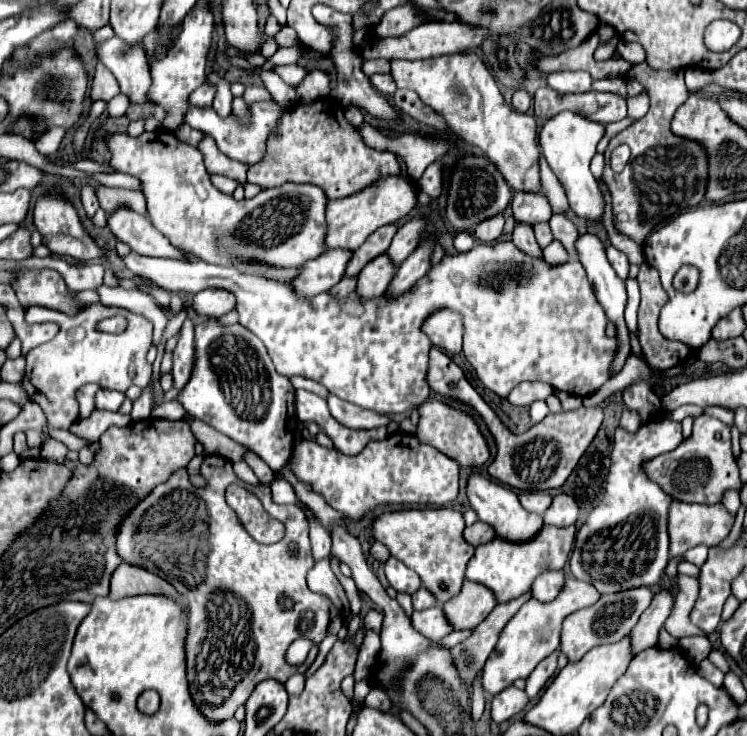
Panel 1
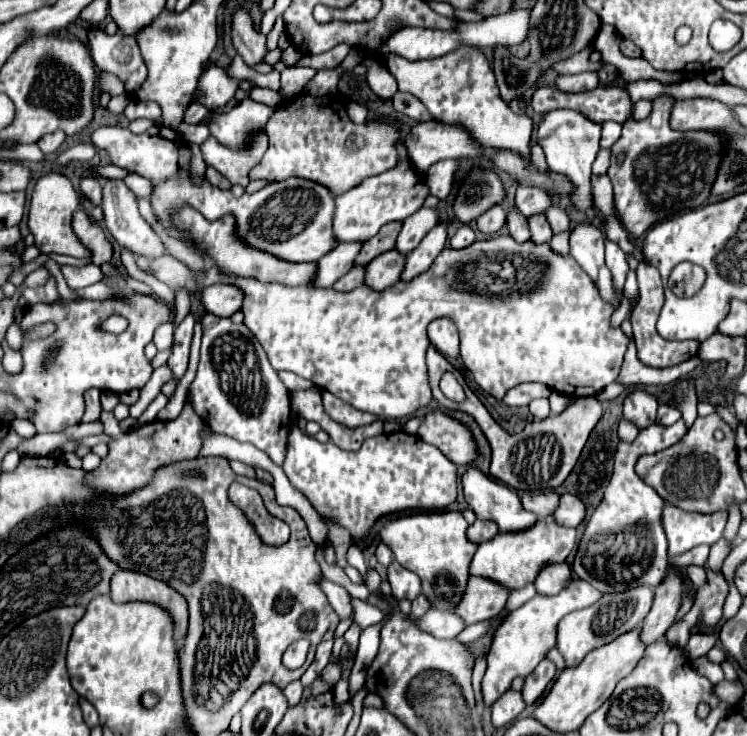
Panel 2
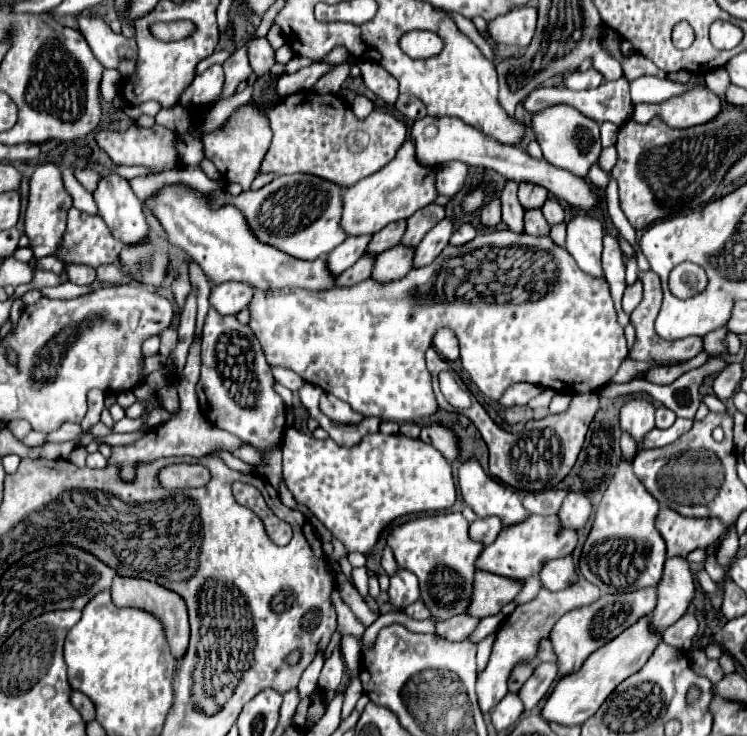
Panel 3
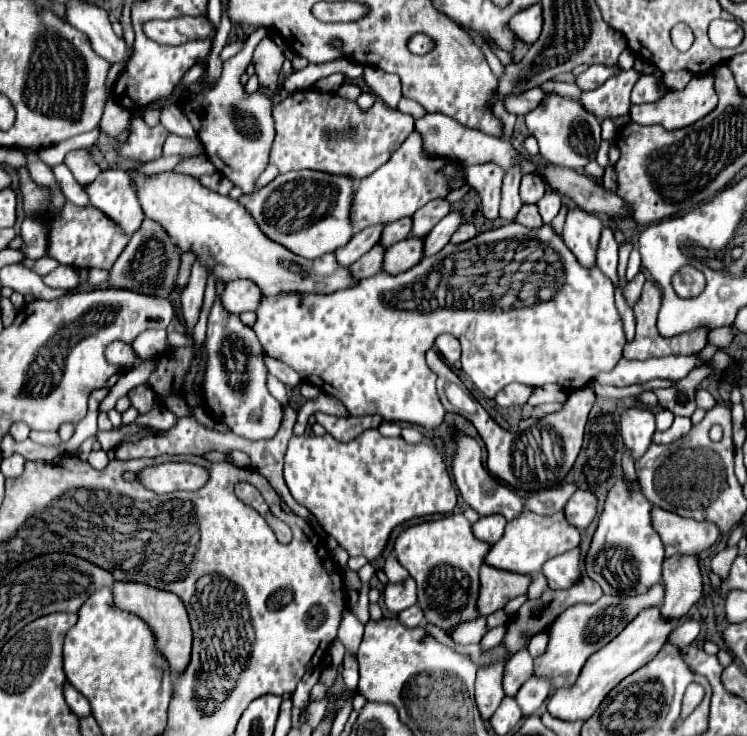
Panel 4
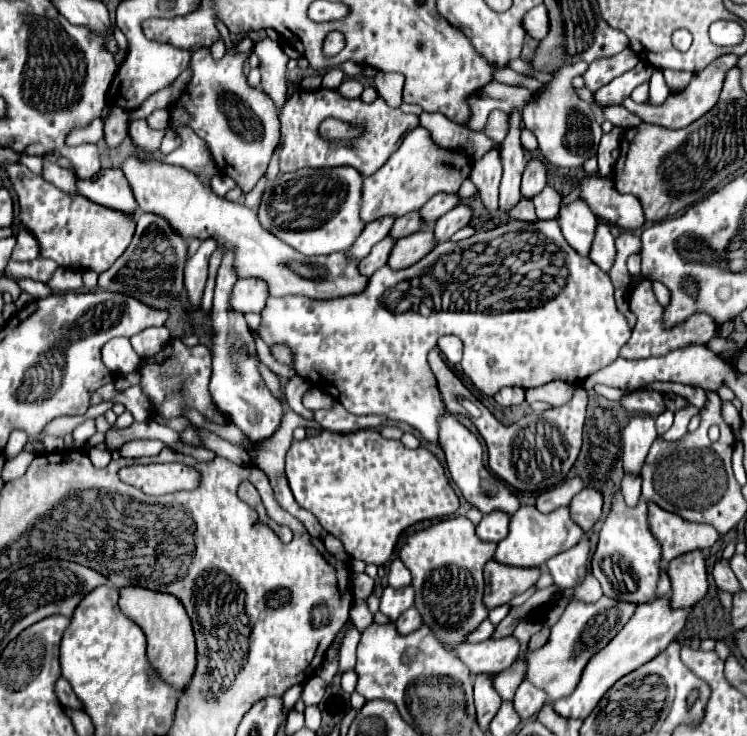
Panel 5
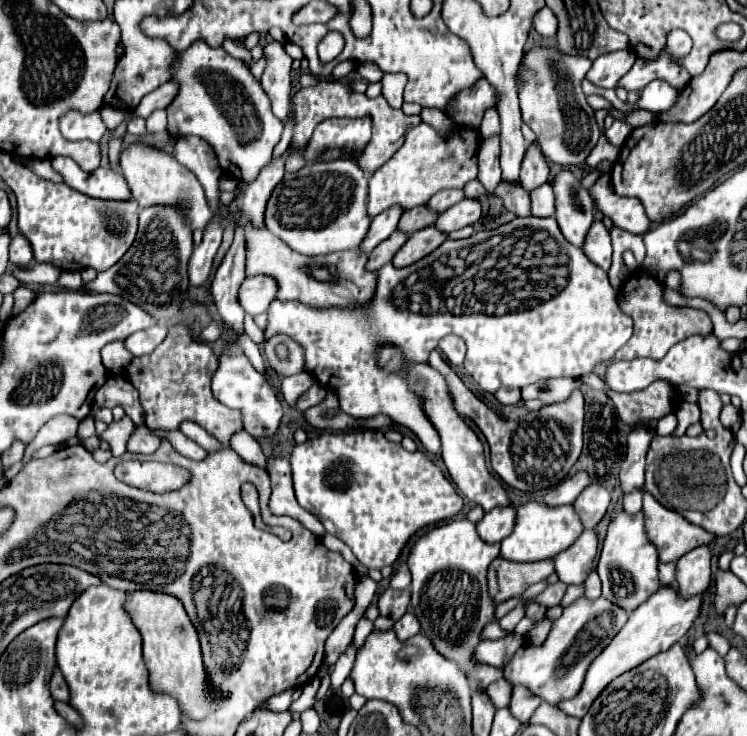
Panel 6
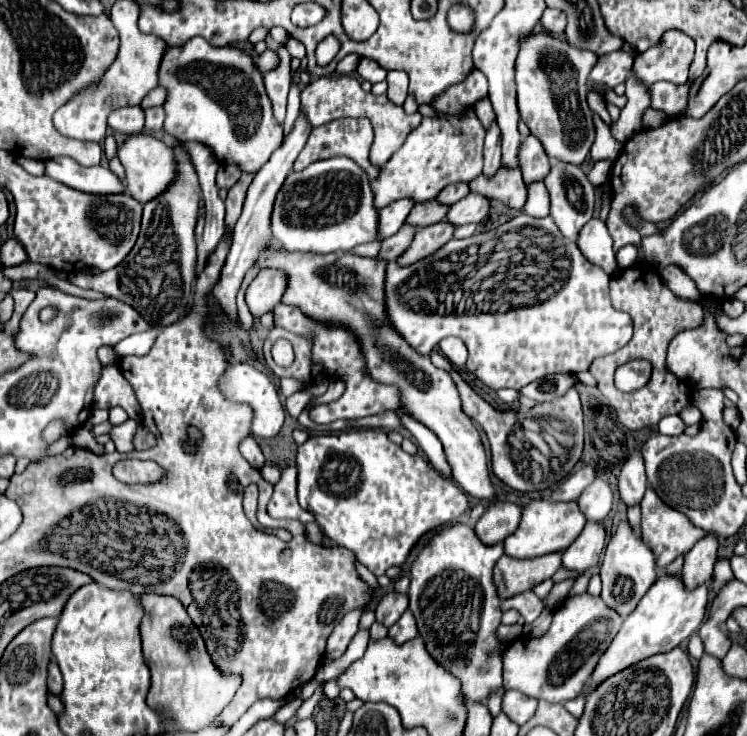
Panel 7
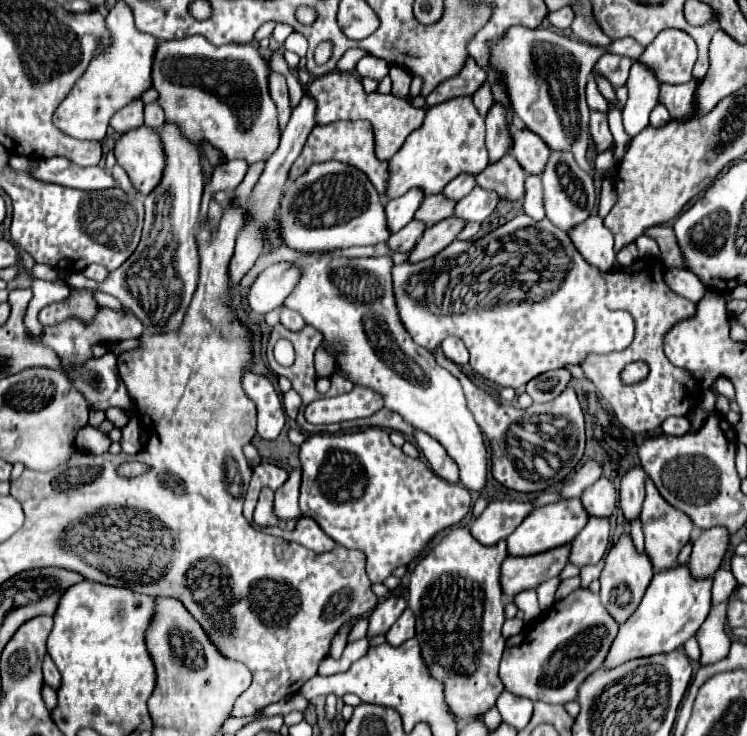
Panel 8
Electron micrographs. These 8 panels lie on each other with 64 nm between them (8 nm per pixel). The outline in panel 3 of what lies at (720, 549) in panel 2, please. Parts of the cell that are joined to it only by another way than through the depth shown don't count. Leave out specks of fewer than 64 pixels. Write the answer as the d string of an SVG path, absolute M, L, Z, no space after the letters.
M716 548L706 559L705 561L705 570L708 573L708 575L711 577L711 579L714 582L719 582L723 579L724 576L724 570L723 568L718 564L716 560L716 554L718 552L718 548Z

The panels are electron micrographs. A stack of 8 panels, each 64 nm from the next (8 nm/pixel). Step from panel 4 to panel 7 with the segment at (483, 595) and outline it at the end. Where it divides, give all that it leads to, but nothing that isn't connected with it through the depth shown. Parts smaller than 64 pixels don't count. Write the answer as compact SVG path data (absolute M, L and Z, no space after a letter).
M562 552L546 554L542 558L532 558L532 560L518 560L518 558L502 556L496 566L504 570L502 572L504 592L500 596L510 598L552 578L558 572L558 568L562 568Z

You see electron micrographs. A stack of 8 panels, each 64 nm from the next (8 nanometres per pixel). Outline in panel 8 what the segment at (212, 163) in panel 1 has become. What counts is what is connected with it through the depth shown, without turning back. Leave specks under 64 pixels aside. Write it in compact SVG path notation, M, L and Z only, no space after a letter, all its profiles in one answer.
M190 36L182 40L162 40L154 52L152 86L158 92L158 104L166 112L166 120L176 122L182 132L196 144L200 140L208 140L218 150L222 150L228 160L242 158L248 164L254 164L258 160L270 158L278 148L280 130L276 106L268 92L268 76L270 62L252 44L214 46L202 36Z

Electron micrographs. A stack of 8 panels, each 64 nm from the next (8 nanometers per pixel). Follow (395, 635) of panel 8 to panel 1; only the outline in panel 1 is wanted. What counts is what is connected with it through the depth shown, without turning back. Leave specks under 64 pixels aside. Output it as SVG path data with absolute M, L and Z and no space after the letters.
M420 588L412 596L412 604L414 604L414 610L426 610L426 608L432 608L436 604L436 600L434 600L434 596L426 588Z

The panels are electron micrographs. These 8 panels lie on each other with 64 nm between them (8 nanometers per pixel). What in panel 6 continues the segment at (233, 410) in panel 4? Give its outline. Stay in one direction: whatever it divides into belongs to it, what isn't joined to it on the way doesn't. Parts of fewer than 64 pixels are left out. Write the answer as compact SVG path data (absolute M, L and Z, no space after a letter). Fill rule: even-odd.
M236 230L234 242L226 252L222 264L216 270L210 292L214 296L218 314L224 322L242 330L244 310L238 306L238 286L246 278L246 244L242 242L242 230ZM228 346L222 356L220 356L220 366L212 378L212 392L214 396L230 406L230 408L240 408L244 416L244 428L248 434L254 438L268 438L274 436L274 432L280 426L282 420L282 404L274 392L274 388L268 384L268 380L248 362L240 346Z

